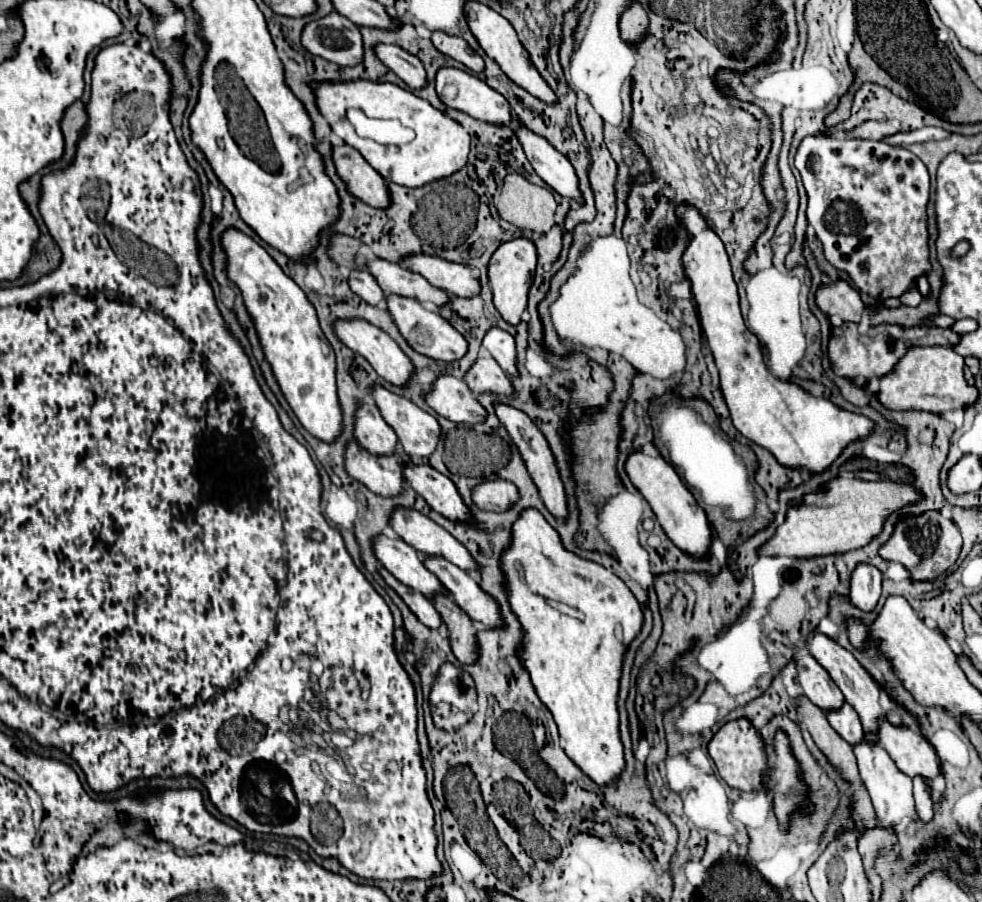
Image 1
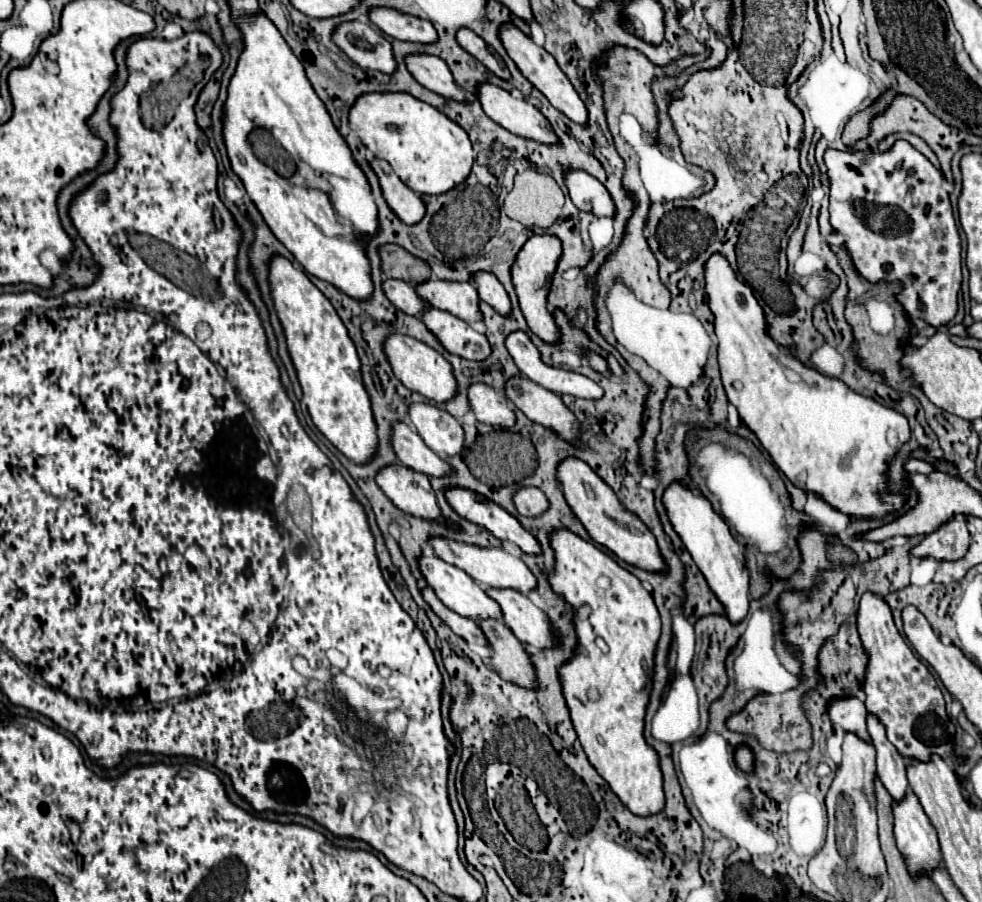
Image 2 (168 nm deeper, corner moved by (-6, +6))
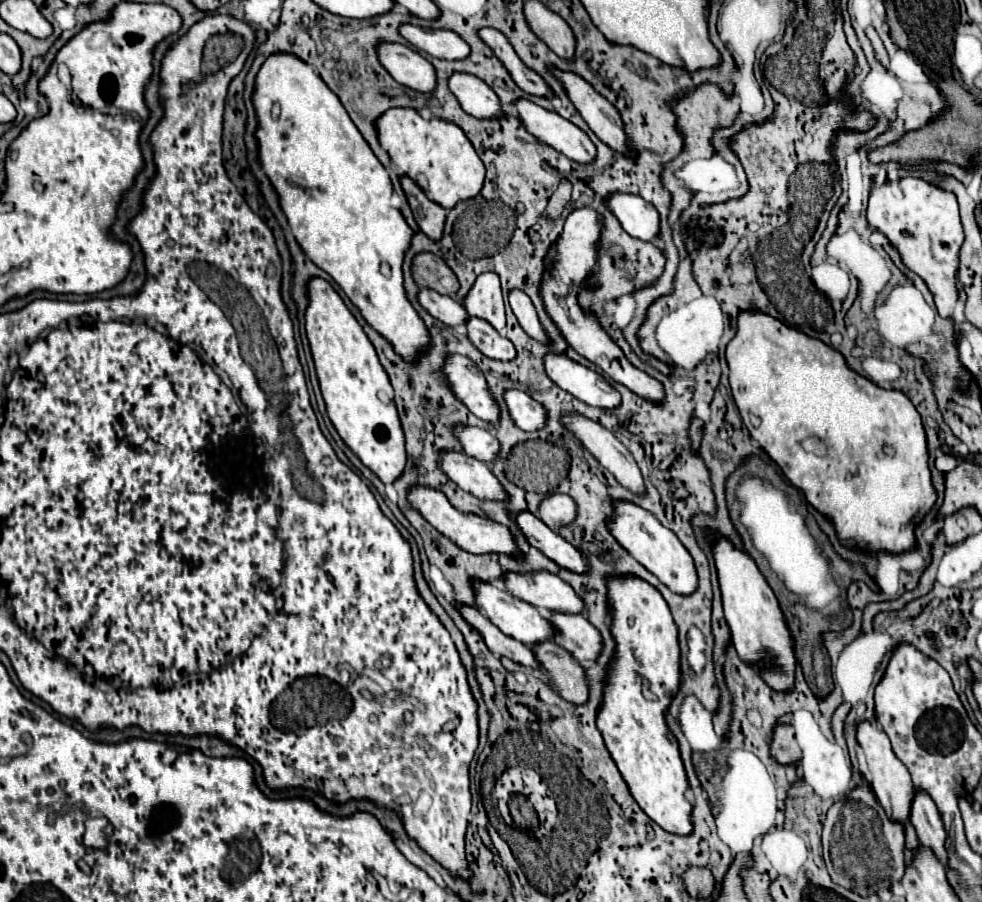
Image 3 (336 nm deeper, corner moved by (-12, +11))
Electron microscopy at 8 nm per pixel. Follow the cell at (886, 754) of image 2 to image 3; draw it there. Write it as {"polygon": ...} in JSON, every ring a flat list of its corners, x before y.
{"polygon":[[914,788,914,808,910,808,910,820,920,844,926,844,926,848,930,848,946,868,946,830,942,828,942,818,938,816,938,808,934,808,934,800,930,800,926,792,918,792,918,788]]}

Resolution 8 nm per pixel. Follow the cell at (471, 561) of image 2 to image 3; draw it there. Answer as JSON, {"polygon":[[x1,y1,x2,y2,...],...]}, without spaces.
{"polygon":[[506,570,502,574,502,584,506,590,540,608,540,610,558,610,558,612,582,612,584,604,582,600,574,594,574,590,562,582,558,576,550,572,512,572]]}

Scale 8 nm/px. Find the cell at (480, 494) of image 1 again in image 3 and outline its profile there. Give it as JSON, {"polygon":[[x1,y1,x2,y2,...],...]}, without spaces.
{"polygon":[[548,494,540,508,538,508,538,518,552,530,558,530,562,524,572,522,576,516,576,504,570,496,566,494]]}

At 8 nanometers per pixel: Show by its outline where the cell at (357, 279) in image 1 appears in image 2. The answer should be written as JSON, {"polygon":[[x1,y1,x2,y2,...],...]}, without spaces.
{"polygon":[[386,279,384,291,386,291,388,299,408,315,422,315,426,309,430,309,430,305,416,293,414,285,410,285,406,281]]}

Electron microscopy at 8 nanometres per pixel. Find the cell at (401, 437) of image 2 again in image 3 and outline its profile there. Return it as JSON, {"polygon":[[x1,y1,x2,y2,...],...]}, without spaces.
{"polygon":[[442,450,438,454,440,470,456,482,462,490,474,494,480,500,504,500,504,488,494,478,490,468,480,460,468,458,458,450]]}

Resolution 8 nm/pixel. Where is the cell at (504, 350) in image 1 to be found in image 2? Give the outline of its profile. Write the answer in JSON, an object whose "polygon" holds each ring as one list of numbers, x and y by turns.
{"polygon":[[514,331,512,335,508,335,508,337,506,337,506,347,508,347,512,359,516,361,518,369,522,371,522,375,528,377,530,381,542,385,544,389,548,389,548,391,552,391,552,393,556,393,556,395,572,395,572,397,592,399,592,401,602,399,604,391,602,391,602,387,598,387,592,379,588,379,588,377,584,377,584,375,580,375,580,373,576,373,576,371,564,369,564,367,552,367,552,365,544,363,544,361,542,361,542,355,540,355,540,351,538,351,538,347,530,341,530,337,528,337,524,331]]}

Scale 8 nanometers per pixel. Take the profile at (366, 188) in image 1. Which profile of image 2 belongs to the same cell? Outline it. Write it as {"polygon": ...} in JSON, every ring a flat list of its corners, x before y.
{"polygon":[[372,161,372,169,376,171,384,197,390,205,390,209,406,223,406,225,416,225,422,221,424,213,426,213,426,205,422,201,422,197,418,193,412,193,412,189,408,189,400,177,396,177,394,169,386,163,386,161]]}

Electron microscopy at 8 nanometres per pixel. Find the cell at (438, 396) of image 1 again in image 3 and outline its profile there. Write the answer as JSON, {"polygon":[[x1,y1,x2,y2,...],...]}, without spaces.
{"polygon":[[506,390,504,402,510,412,514,424,526,432,534,432,544,426,544,408,526,392,520,390]]}

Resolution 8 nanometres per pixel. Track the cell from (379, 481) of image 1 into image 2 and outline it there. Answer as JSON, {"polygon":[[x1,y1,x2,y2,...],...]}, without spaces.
{"polygon":[[394,465,380,471,376,483,400,511,460,529,452,521,444,519,436,503,436,495,430,487,430,481,428,477,424,477,424,473,416,473,414,469,408,469,404,465]]}

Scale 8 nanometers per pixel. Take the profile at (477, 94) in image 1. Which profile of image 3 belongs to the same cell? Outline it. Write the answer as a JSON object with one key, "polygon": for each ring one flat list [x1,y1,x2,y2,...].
{"polygon":[[526,98,516,100,514,106,518,108,518,116,524,128,534,134,540,142,552,146,554,150,566,154,570,160,576,162,586,164,594,160,596,146,578,126]]}

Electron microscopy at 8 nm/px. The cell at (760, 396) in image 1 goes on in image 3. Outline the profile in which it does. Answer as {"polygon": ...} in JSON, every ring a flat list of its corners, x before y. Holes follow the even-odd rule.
{"polygon":[[750,308,750,310,740,310,738,312,738,326,736,326,736,334,734,338,728,342,726,346,726,362,730,368,730,388,732,388,732,396,734,402,740,410,740,416,750,432,750,436,770,454,770,458,780,466,780,470,784,472,784,476,804,492,806,500,824,516,828,516,834,522,834,528,840,536,840,540,844,544,852,544,852,546,860,546,866,552,894,552,894,554,902,554,914,548,914,524,922,520,922,516,934,506,936,502,936,492,930,484,930,470,928,470,928,452,926,452,926,434,920,422,920,414,914,408,914,404,898,390,884,390,880,386,876,386,874,382,870,382,868,378,852,372,842,354,836,352,834,348,826,346,820,340,814,340,790,326,786,326,784,322,780,322,778,318,758,310,758,308],[804,438,818,438,826,444,826,456,816,456,812,452,806,452,802,448,802,440]]}

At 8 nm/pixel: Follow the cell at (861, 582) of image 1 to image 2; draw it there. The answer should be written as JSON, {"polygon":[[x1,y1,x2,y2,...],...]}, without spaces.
{"polygon":[[864,593,858,609,858,633,870,657,864,683,866,709,884,725,888,741,904,759,928,763,930,757,938,755,944,761,962,765,964,757,954,751,956,727,946,715,942,691,930,669,920,659,916,659,916,655,912,655,910,647,904,643,882,597]]}

